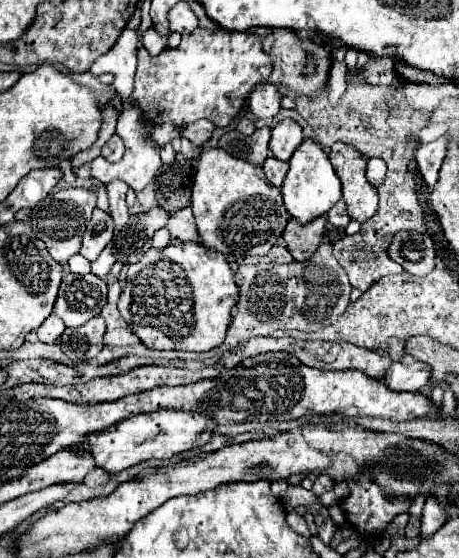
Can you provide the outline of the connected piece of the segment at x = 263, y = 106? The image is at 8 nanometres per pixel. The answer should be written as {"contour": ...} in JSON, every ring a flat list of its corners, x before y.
{"contour":[[272,84,256,86,248,98,248,112,256,120,274,118,280,110,280,98,282,98,282,94,278,92,276,86,272,86]]}

